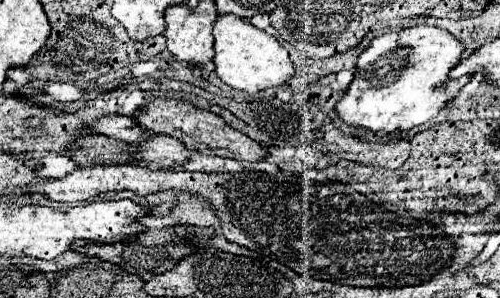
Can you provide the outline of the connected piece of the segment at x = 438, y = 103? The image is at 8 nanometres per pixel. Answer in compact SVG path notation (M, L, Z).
M414 26L400 32L388 32L370 42L370 46L360 54L356 64L354 80L346 92L346 96L336 104L338 116L356 128L368 128L372 132L388 134L396 130L410 130L418 124L424 124L438 116L438 112L456 96L456 92L470 80L470 76L462 78L448 78L450 70L460 62L464 52L462 42L454 38L448 30L438 26Z

